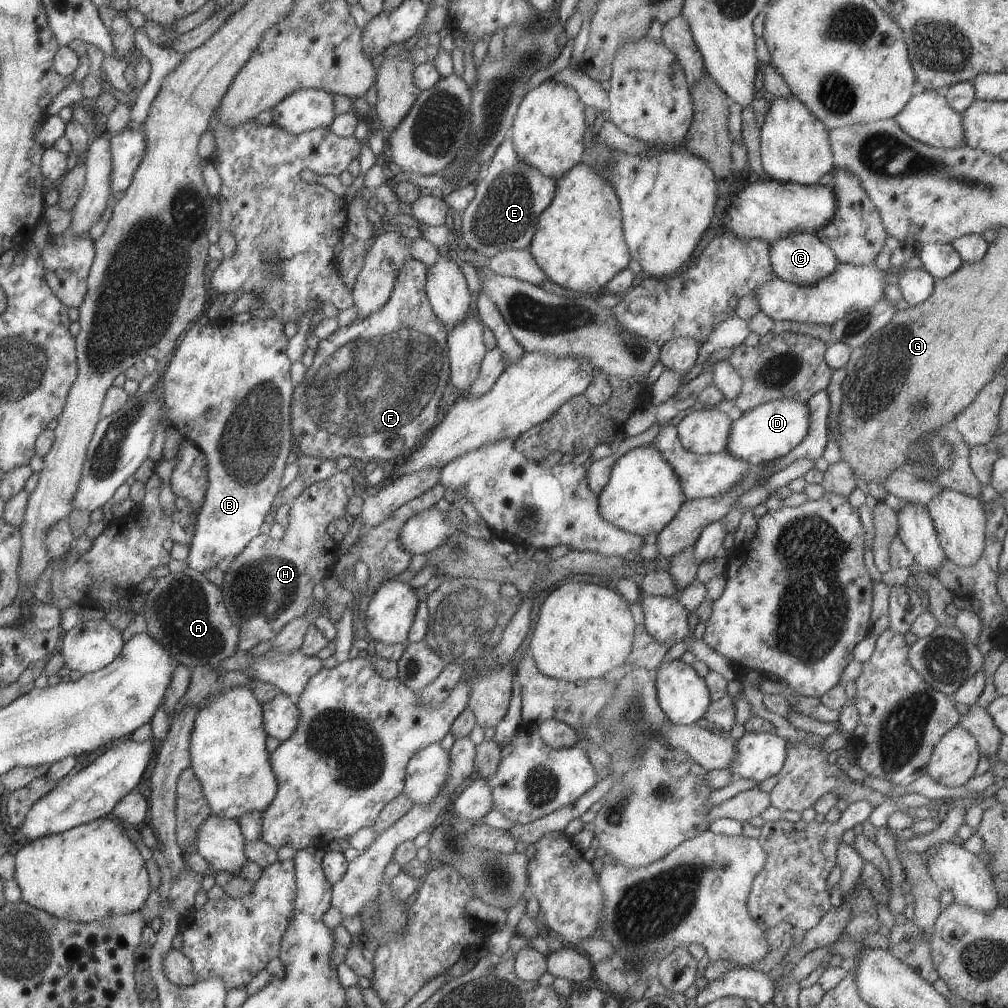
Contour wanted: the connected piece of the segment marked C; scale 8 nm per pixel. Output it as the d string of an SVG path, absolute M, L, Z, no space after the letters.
M794 233L791 236L778 238L770 245L771 271L775 277L785 282L791 282L795 286L809 286L809 284L823 280L824 276L829 276L831 272L835 272L835 266L838 263L835 254L814 234Z

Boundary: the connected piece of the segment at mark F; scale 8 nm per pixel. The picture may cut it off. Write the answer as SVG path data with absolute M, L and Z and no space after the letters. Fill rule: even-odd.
M407 258L405 264L399 268L397 276L395 276L395 285L389 299L379 310L371 312L365 318L356 318L352 324L338 327L333 334L329 334L325 340L319 340L313 363L307 371L303 380L295 386L291 400L291 436L292 441L297 445L300 455L309 458L319 458L324 460L336 461L340 456L352 458L359 465L359 469L365 476L371 473L379 463L386 460L401 460L406 454L411 454L415 448L419 448L431 430L436 426L435 418L437 418L438 404L442 397L444 388L449 379L449 358L446 342L446 328L437 320L437 316L433 314L431 306L425 294L427 277L427 267L419 260Z

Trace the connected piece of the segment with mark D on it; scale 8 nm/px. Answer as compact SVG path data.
M781 398L759 404L743 414L734 414L731 421L731 432L727 436L724 452L747 462L750 466L771 463L787 455L807 436L809 430L809 406L799 400Z

